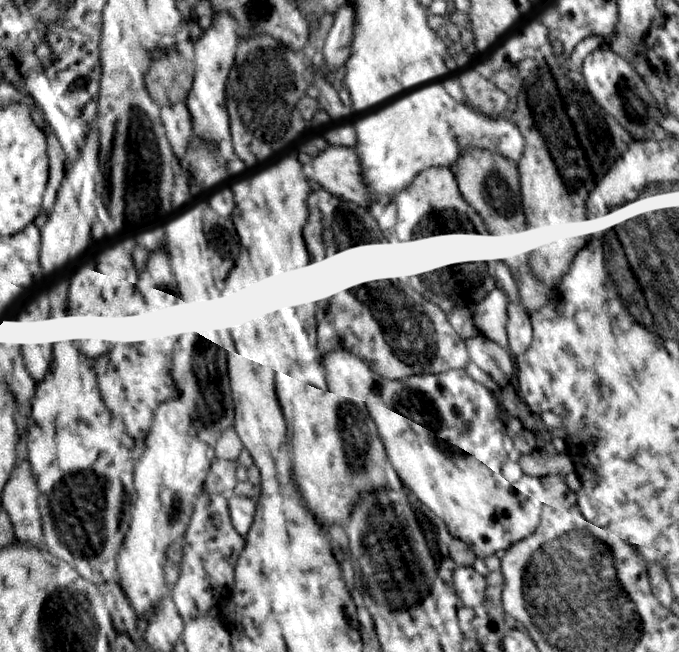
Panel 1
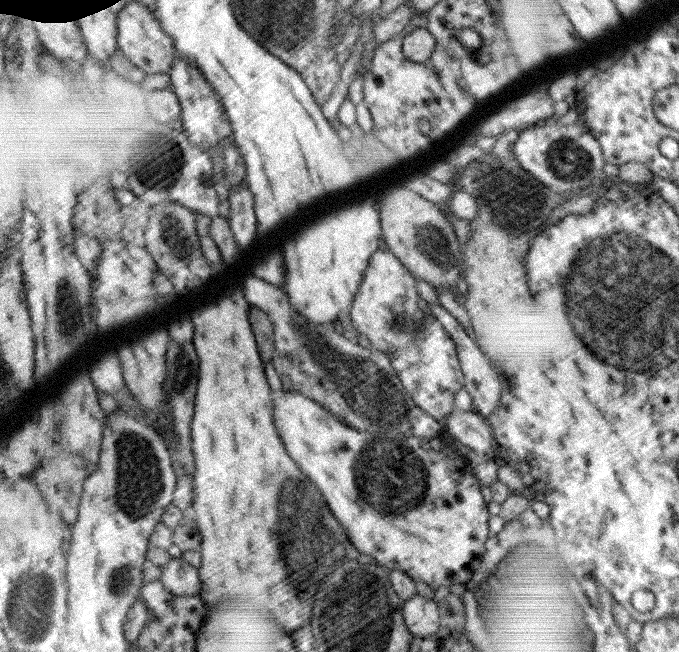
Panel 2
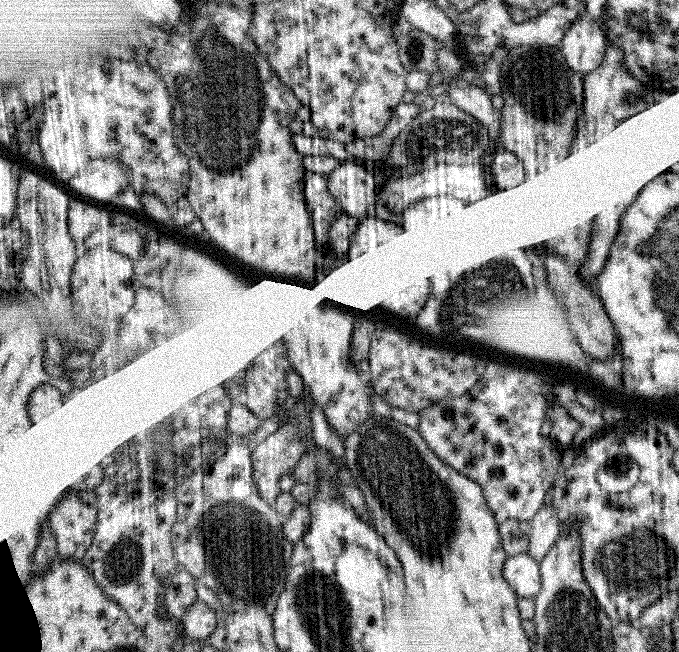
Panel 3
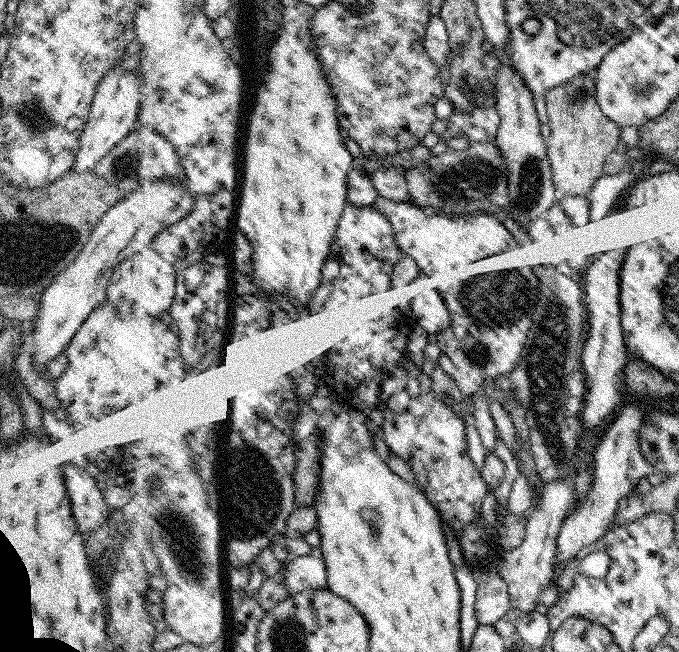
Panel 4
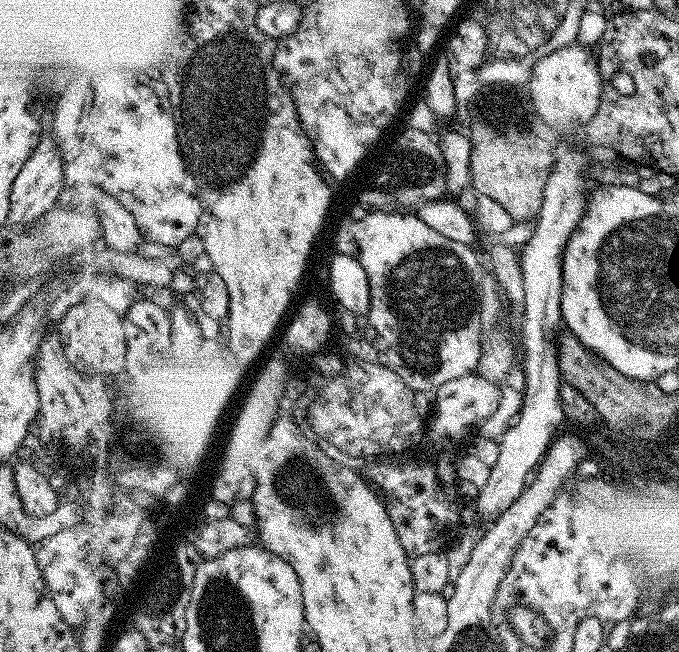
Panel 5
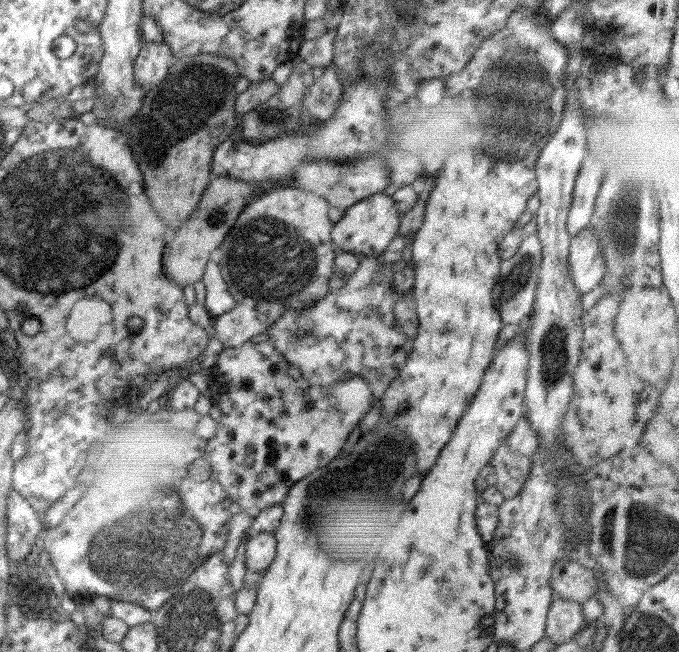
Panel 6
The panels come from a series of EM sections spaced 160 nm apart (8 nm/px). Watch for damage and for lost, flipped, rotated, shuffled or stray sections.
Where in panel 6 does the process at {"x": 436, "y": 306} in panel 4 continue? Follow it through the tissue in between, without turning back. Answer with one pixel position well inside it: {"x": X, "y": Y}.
{"x": 365, "y": 229}

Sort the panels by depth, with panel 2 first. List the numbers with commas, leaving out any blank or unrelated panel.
2, 1, 6, 3, 5, 4

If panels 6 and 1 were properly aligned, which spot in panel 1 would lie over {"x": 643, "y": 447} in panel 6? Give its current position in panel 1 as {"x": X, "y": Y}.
{"x": 100, "y": 408}

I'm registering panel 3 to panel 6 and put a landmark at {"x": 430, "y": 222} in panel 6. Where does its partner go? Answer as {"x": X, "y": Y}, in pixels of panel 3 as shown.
{"x": 298, "y": 239}

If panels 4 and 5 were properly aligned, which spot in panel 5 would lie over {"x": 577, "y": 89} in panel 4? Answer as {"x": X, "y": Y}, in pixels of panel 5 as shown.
{"x": 508, "y": 97}

